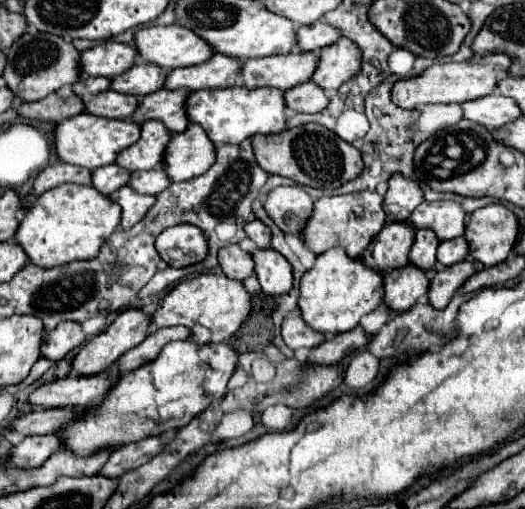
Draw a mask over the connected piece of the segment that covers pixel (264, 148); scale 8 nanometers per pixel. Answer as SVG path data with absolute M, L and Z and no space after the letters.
M304 124L292 130L284 130L280 134L258 134L258 138L252 138L252 148L258 164L268 174L286 176L298 184L330 192L354 180L364 170L360 152L320 124Z

